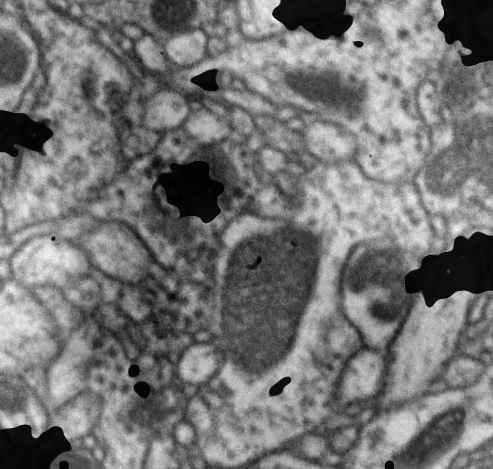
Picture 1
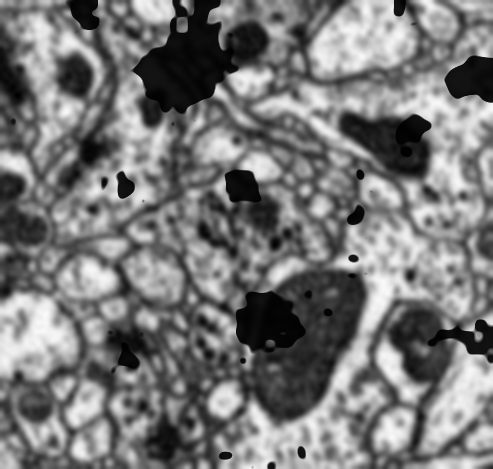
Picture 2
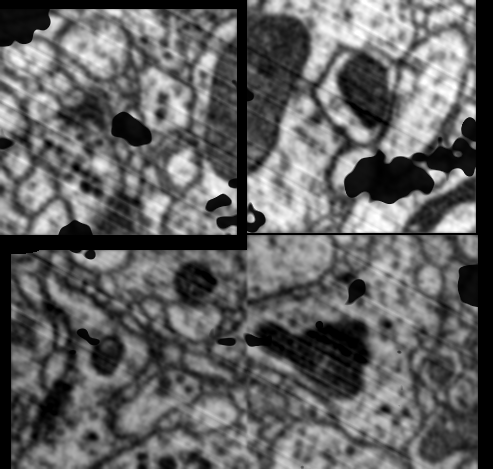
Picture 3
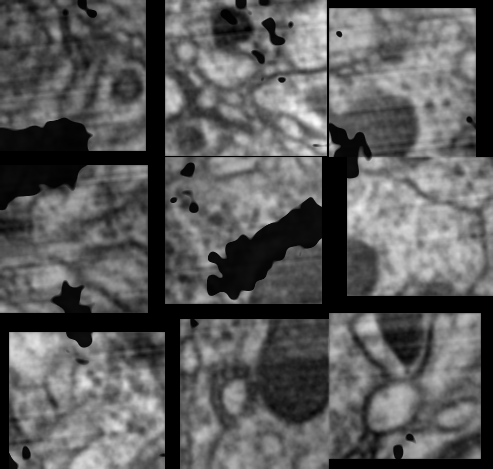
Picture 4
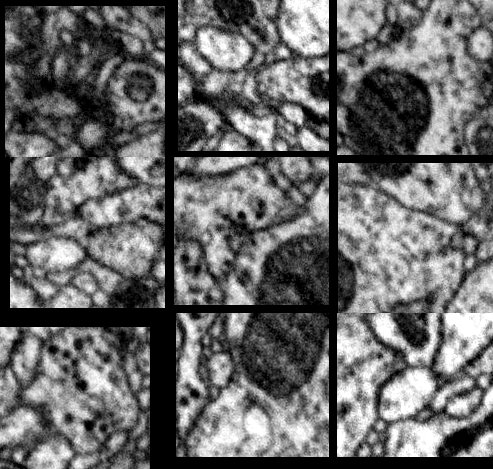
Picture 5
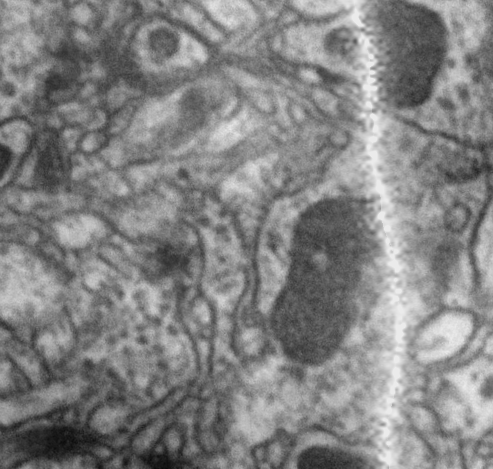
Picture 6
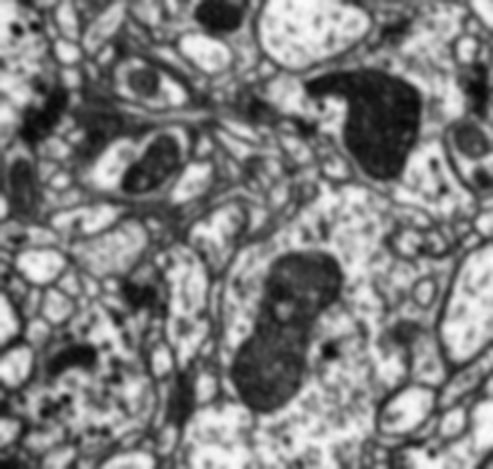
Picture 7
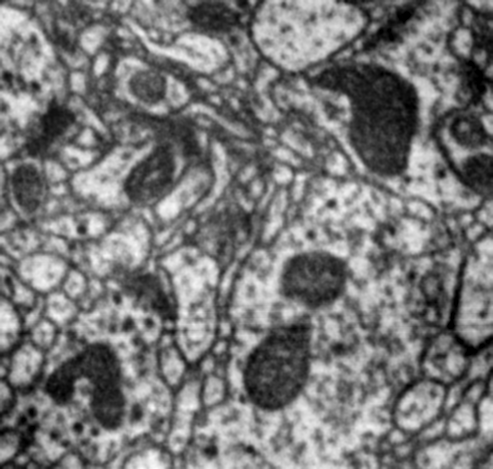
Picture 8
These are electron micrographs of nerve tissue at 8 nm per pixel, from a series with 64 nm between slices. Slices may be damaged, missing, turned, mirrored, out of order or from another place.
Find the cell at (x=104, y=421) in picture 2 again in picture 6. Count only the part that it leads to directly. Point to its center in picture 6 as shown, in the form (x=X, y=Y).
(x=111, y=419)

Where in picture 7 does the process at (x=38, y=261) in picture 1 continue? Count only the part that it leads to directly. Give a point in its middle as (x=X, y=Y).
(x=41, y=267)

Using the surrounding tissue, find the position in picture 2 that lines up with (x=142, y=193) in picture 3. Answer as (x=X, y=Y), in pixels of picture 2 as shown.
(x=180, y=420)

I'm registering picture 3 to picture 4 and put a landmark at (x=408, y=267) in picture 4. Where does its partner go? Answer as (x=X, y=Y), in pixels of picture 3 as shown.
(x=337, y=38)

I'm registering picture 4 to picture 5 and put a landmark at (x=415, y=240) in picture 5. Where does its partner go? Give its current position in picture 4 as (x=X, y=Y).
(x=434, y=227)

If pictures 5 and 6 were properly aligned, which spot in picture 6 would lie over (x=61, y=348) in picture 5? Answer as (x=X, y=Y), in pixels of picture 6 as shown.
(x=119, y=303)

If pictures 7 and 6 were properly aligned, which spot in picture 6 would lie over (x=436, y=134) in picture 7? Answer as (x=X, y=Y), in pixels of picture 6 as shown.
(x=458, y=58)

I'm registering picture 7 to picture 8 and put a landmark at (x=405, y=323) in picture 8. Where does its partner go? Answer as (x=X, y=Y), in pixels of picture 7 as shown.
(x=393, y=328)

